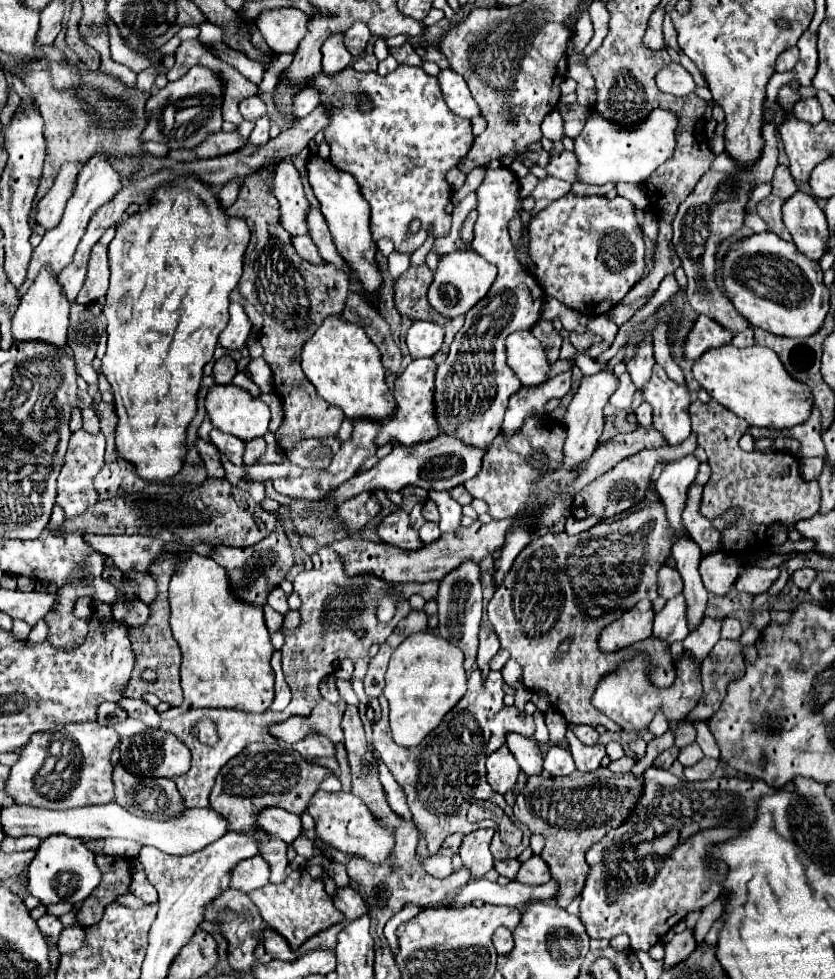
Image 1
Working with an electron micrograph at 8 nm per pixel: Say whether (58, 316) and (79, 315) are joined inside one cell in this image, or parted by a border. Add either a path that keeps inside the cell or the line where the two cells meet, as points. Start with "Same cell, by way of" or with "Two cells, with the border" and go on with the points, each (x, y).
Two cells, with the border (68, 351), (67, 330), (69, 327), (69, 314), (71, 304)

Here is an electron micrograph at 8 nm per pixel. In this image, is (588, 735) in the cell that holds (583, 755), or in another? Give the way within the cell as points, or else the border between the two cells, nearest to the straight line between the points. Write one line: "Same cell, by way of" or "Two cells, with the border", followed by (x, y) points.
Two cells, with the border (569, 730), (572, 731), (572, 733), (574, 733), (574, 735), (577, 737), (577, 740), (580, 740), (584, 745), (598, 745)

